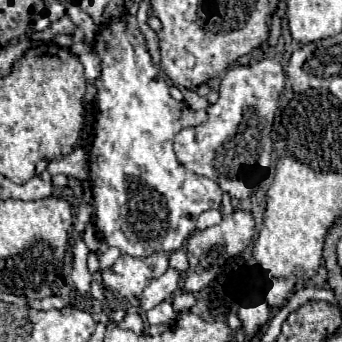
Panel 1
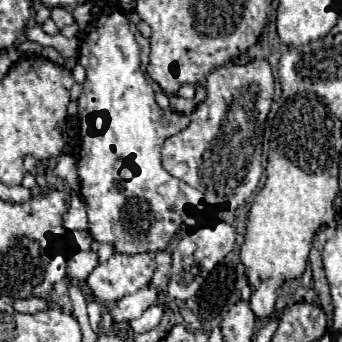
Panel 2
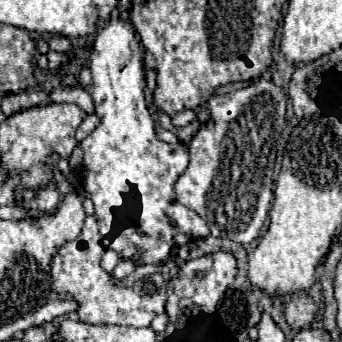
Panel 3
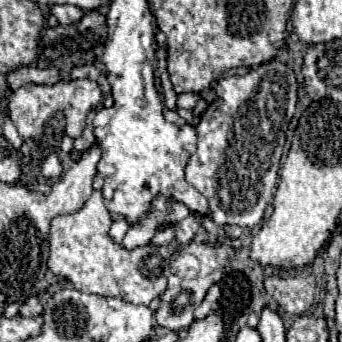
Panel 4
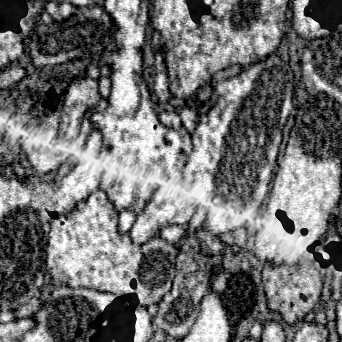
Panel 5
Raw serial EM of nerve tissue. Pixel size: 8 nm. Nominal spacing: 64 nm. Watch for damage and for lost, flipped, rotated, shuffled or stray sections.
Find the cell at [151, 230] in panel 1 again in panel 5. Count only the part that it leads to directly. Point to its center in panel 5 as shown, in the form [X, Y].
[137, 149]

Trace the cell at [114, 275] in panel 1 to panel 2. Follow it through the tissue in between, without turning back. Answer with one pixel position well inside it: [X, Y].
[123, 275]

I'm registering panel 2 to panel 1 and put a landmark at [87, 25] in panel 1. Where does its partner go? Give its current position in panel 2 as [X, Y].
[75, 30]

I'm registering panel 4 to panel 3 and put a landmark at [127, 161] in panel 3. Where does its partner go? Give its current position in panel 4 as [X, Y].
[135, 138]

